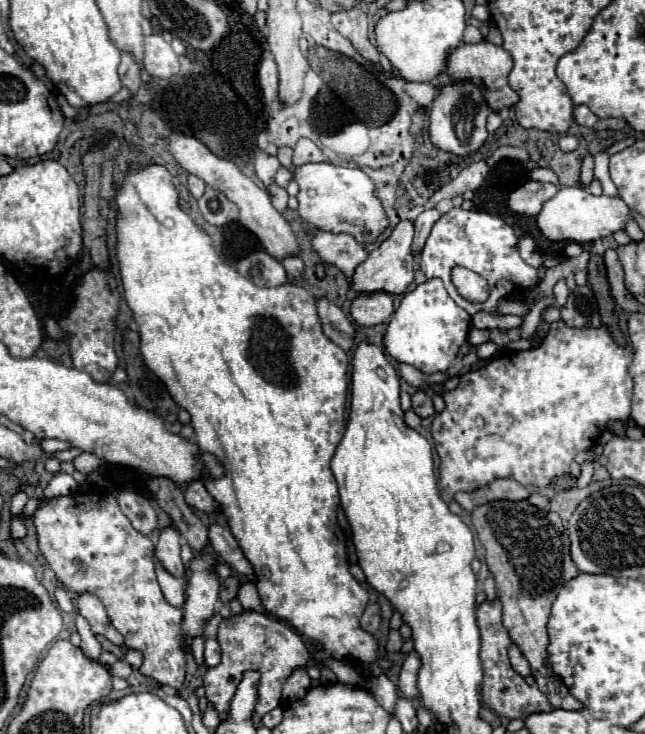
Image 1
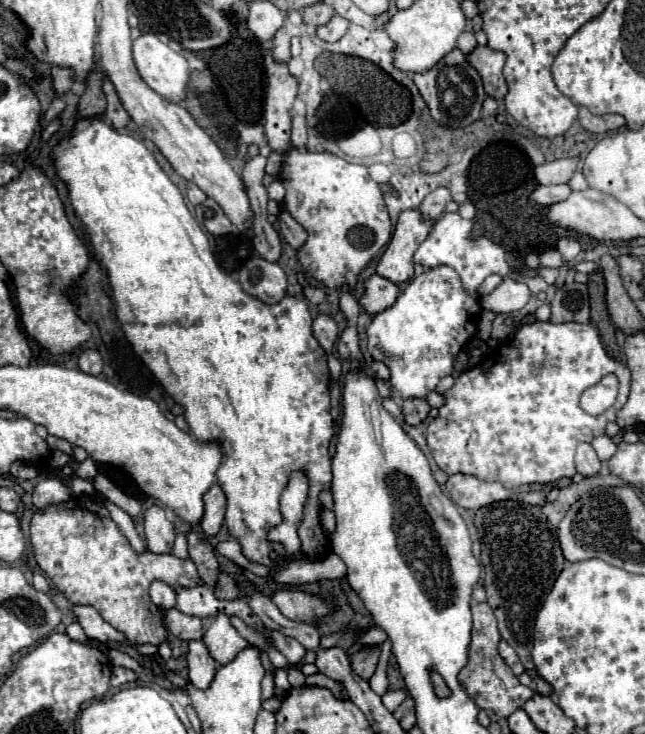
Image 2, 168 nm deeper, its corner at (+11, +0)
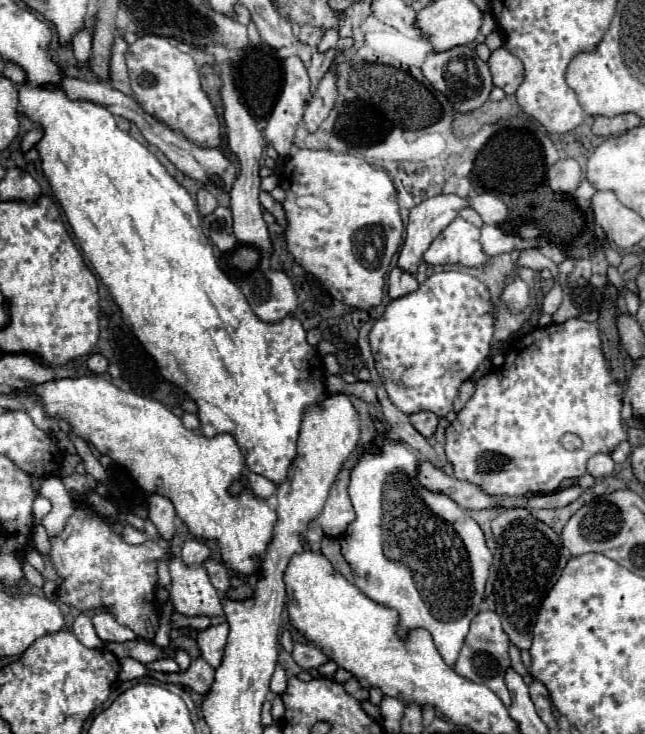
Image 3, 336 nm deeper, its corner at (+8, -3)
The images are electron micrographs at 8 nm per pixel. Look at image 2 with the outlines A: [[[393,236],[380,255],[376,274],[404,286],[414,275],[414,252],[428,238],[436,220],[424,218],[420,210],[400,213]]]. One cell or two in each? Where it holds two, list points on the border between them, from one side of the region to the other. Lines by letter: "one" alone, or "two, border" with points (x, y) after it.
A: one

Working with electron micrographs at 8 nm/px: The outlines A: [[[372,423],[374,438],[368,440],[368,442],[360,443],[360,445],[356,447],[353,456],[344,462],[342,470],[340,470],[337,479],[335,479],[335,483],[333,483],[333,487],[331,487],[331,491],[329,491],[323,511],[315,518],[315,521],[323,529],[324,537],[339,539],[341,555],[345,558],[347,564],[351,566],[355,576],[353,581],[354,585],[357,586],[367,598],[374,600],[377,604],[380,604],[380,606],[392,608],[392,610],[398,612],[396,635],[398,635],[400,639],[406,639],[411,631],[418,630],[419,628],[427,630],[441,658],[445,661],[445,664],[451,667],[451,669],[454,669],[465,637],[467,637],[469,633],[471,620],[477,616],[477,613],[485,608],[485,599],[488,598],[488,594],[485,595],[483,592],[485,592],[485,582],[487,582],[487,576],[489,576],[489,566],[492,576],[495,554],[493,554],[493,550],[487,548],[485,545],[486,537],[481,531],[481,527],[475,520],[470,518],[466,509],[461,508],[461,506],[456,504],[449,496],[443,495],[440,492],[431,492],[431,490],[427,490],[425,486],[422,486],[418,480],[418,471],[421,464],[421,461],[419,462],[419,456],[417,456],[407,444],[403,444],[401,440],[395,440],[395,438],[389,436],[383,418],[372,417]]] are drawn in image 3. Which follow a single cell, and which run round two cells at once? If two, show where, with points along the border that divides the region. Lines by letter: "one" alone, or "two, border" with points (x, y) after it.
A: two, border (353, 455), (355, 461), (348, 473), (347, 494), (354, 517), (339, 538)

